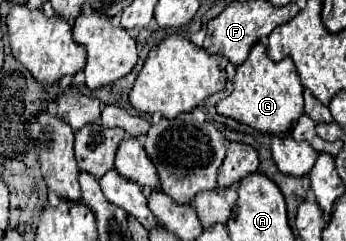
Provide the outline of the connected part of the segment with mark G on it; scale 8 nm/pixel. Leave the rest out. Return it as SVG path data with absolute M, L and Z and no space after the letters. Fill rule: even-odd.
M258 42L252 46L248 60L236 68L234 92L216 104L216 112L240 124L248 124L256 132L284 136L292 130L292 126L296 126L298 118L304 114L302 92L304 88L300 84L292 58L286 58L282 62L272 62L266 56L266 46Z

